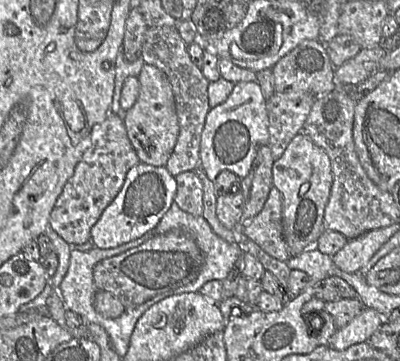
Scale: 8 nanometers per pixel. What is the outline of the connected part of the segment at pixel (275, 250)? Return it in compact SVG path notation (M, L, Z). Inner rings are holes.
M276 187L271 188L262 210L242 225L242 233L278 260L292 257L283 232L282 194Z

